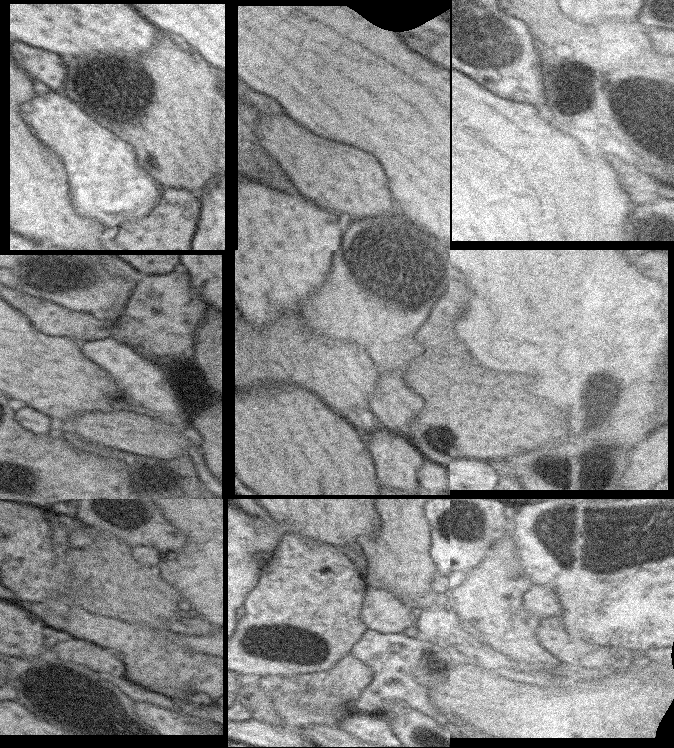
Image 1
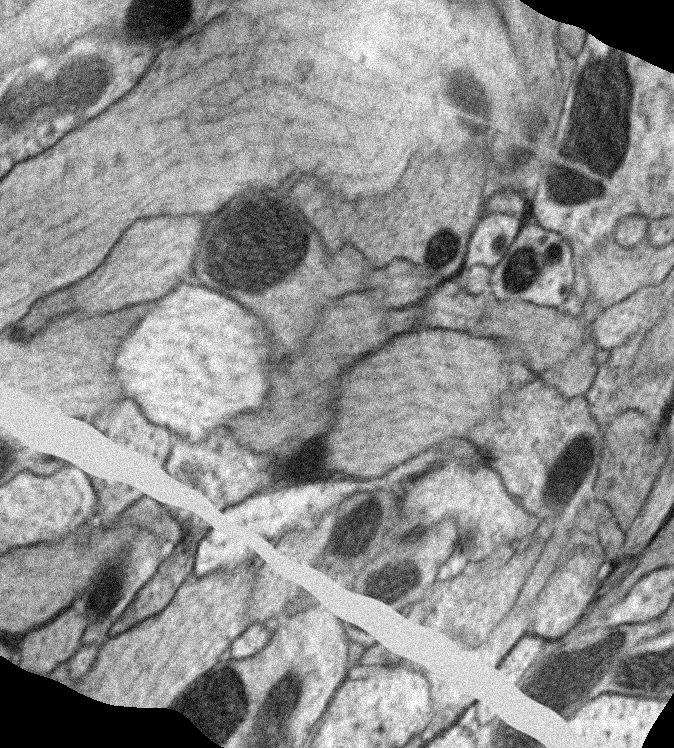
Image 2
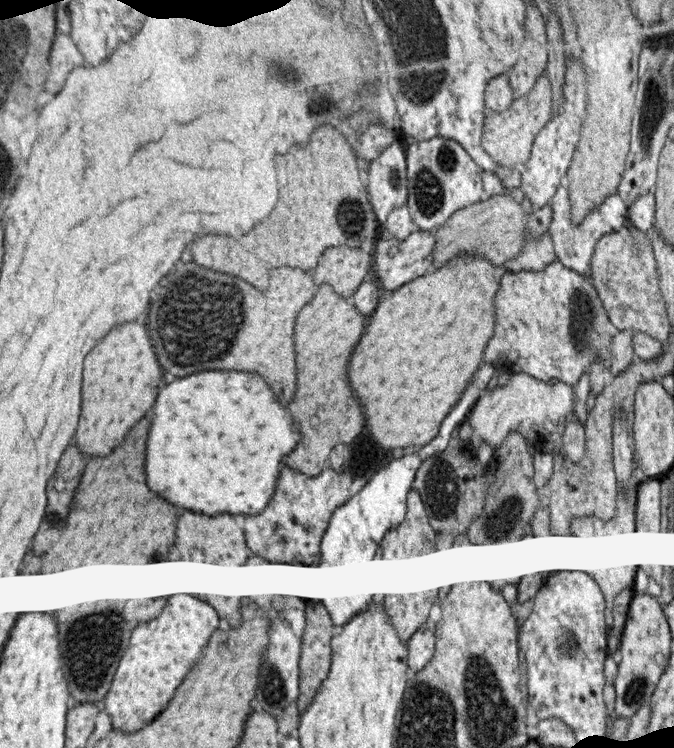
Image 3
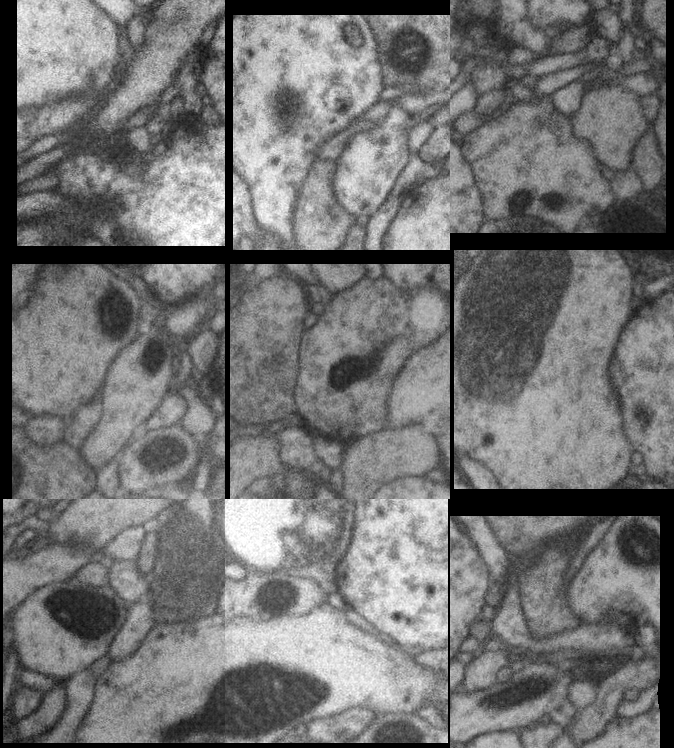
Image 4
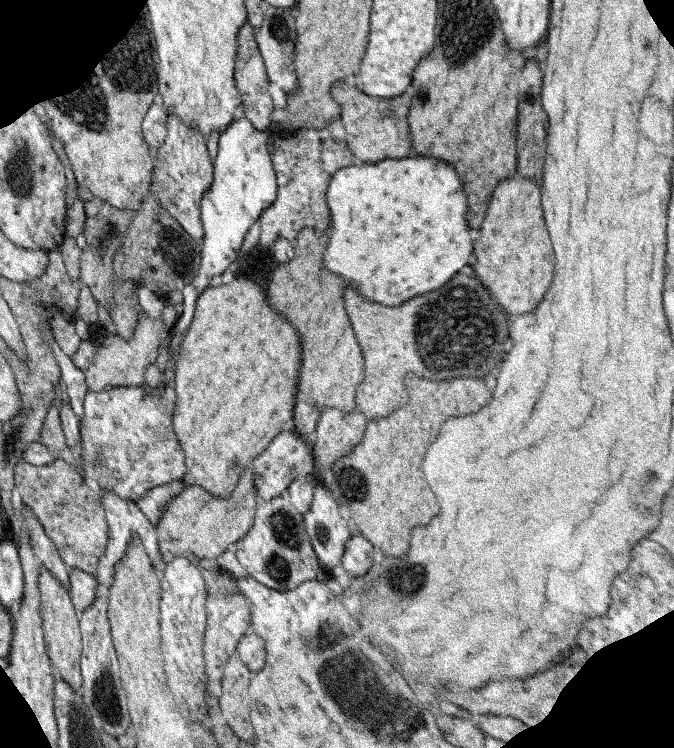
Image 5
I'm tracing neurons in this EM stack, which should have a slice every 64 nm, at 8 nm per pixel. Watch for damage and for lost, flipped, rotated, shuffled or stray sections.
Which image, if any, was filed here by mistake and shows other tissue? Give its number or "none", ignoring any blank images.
4

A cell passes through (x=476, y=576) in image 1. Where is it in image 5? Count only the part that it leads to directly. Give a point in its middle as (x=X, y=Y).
(x=228, y=617)

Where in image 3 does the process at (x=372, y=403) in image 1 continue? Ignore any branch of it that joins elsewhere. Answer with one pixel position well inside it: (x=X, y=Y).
(x=343, y=269)

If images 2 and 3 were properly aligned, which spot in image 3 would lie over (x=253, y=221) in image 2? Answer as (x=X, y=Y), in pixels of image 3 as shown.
(x=180, y=299)

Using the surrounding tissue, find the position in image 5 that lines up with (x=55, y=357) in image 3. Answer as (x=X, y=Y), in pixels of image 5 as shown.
(x=583, y=250)

